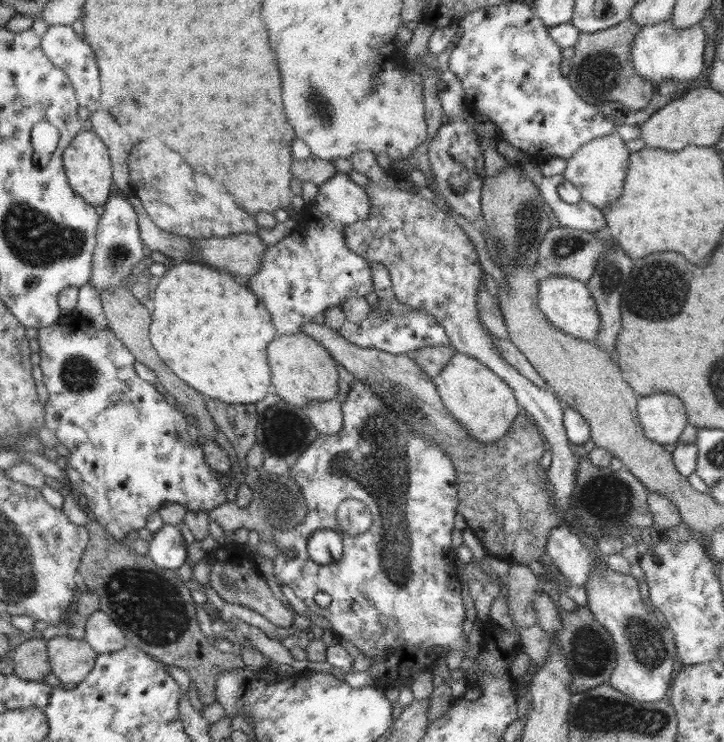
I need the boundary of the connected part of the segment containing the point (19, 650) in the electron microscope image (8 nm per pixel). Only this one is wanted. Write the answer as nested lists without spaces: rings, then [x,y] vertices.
[[[42,639],[27,640],[16,645],[11,651],[14,664],[13,674],[30,681],[42,681],[51,673],[46,641]]]

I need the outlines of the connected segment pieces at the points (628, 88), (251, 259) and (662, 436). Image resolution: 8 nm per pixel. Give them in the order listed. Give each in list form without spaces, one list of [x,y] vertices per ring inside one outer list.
[[[627,19],[604,31],[580,31],[570,59],[572,70],[567,76],[582,100],[592,104],[612,100],[635,111],[643,109],[651,101],[655,84],[642,79],[631,62],[632,42],[641,28],[638,22]]]
[[[257,234],[192,239],[204,264],[230,272],[238,282],[248,282],[259,271],[267,244]]]
[[[673,394],[638,395],[637,411],[644,434],[661,445],[677,444],[689,423],[684,403]]]

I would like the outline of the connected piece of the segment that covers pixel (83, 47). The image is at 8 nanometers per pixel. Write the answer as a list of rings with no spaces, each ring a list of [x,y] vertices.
[[[50,25],[46,26],[41,33],[41,48],[52,64],[66,74],[75,90],[79,106],[88,108],[90,113],[100,109],[100,71],[98,71],[98,65],[96,65],[94,51],[86,42],[86,38],[84,40],[79,38],[70,25]]]

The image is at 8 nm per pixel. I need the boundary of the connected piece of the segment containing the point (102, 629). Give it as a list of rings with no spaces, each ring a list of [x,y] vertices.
[[[94,611],[87,621],[84,640],[98,655],[114,652],[128,646],[129,640],[105,612]]]

